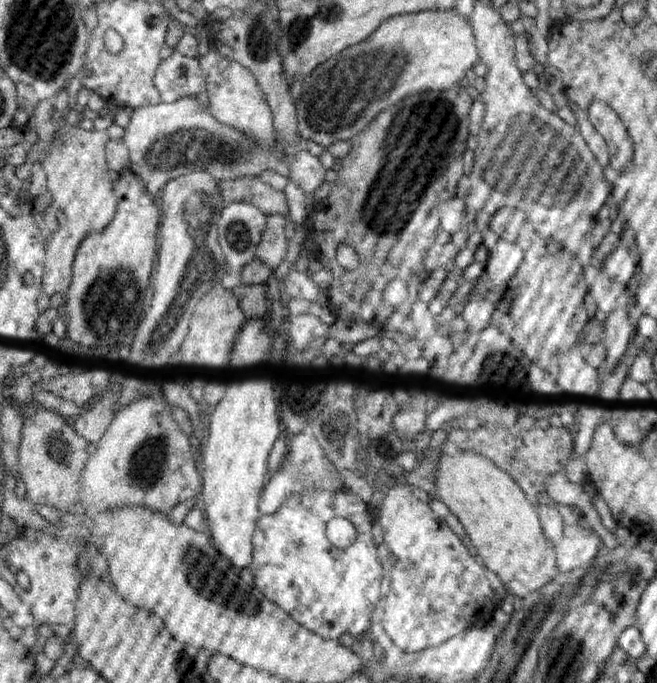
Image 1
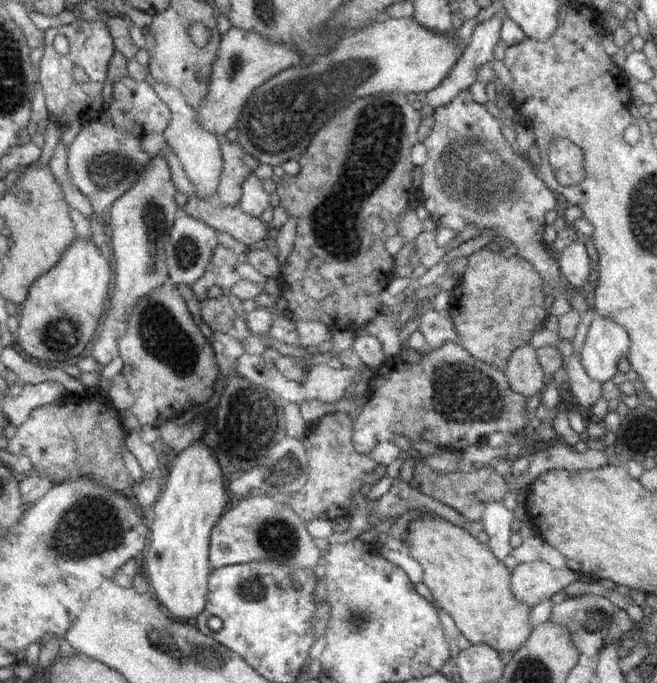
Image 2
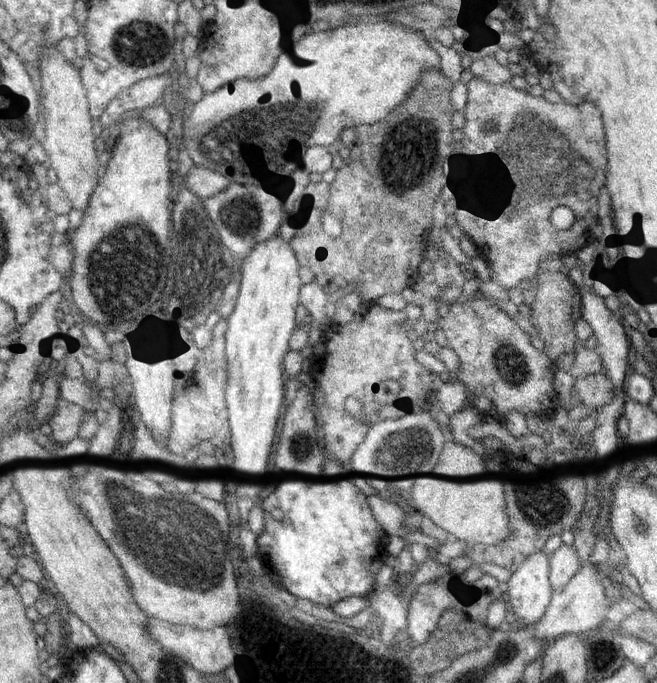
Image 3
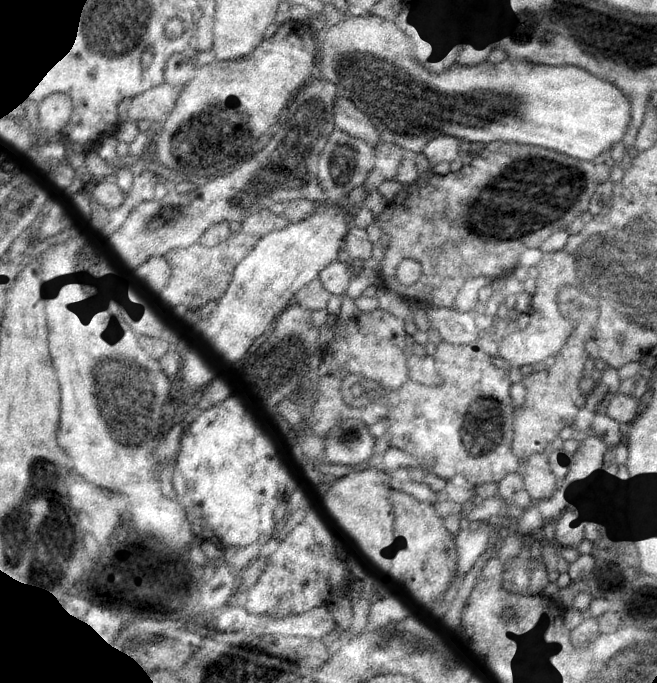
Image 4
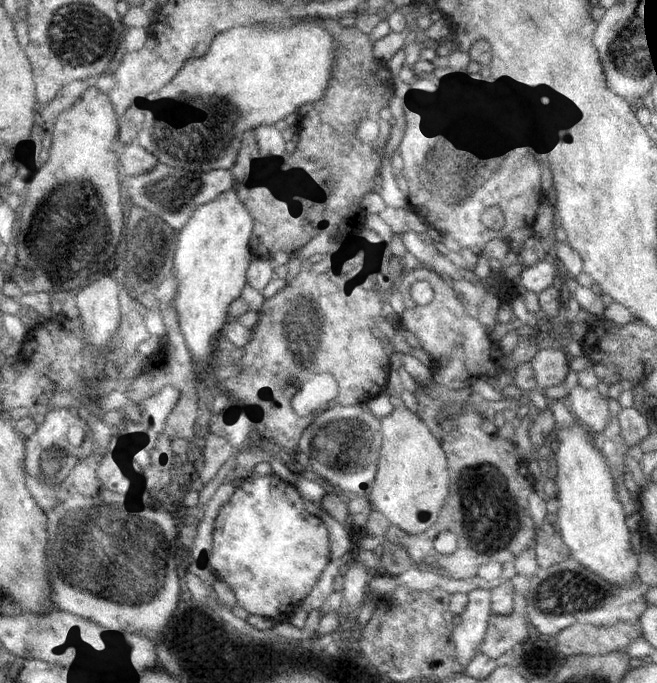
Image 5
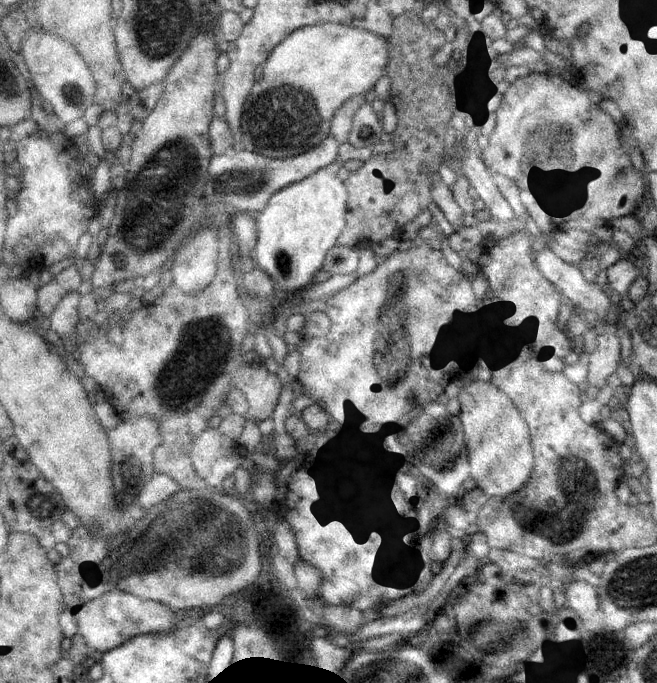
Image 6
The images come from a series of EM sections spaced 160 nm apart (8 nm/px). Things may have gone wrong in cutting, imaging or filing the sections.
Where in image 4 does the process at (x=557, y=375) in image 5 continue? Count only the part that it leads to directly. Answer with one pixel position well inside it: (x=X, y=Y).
(x=540, y=484)

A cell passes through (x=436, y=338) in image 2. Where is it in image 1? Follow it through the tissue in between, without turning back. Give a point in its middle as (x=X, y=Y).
(x=525, y=157)

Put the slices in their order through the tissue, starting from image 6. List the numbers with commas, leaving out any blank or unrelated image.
6, 5, 3, 4, 1, 2

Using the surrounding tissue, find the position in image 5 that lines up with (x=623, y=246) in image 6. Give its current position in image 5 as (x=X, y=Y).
(x=535, y=257)

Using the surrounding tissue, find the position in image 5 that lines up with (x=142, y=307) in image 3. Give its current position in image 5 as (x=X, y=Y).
(x=84, y=285)

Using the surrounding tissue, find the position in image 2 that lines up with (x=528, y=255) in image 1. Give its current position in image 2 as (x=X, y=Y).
(x=479, y=263)

